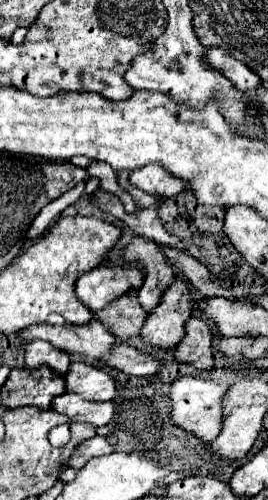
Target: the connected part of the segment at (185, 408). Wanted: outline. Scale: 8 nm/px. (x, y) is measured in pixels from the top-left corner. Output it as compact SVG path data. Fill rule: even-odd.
M182 377L170 387L170 419L176 427L192 433L194 437L210 443L222 427L222 397L226 387L218 381L204 381L200 377Z

